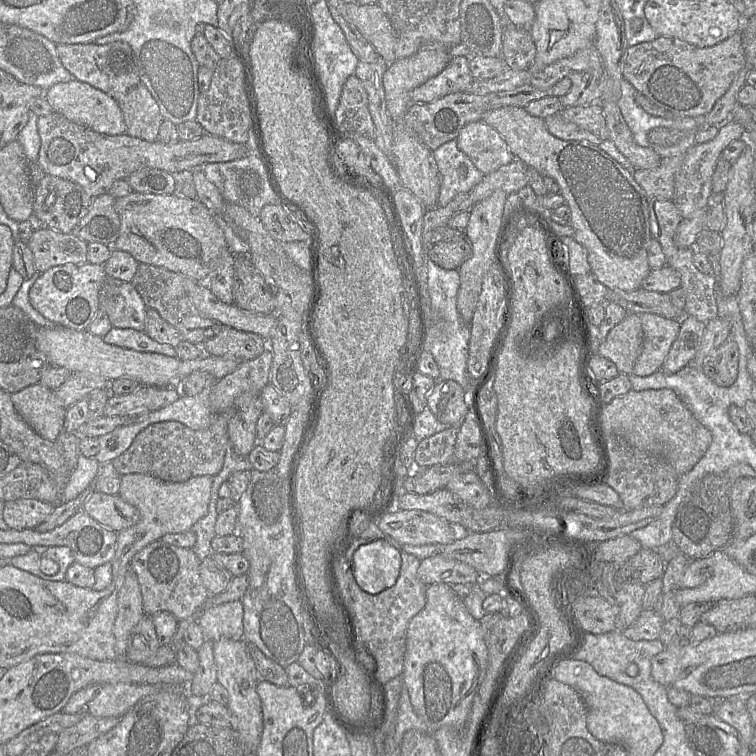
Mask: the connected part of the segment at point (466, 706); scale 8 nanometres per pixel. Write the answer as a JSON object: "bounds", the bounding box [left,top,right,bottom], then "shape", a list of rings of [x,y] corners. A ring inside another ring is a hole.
{"bounds":[403,585,488,734],"shape":[[[429,585],[425,595],[424,608],[408,625],[403,681],[415,713],[428,727],[427,734],[433,734],[442,726],[462,730],[486,674],[488,649],[480,621],[470,614],[452,585]]]}

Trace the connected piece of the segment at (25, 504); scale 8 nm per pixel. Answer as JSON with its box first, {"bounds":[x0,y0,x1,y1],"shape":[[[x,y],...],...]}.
{"bounds":[3,499,54,529],"shape":[[[37,499],[6,501],[3,506],[3,519],[9,529],[34,529],[54,511],[54,506]]]}

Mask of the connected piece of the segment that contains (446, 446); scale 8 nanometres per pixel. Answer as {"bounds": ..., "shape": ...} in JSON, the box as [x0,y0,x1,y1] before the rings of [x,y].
{"bounds":[414,427,459,468],"shape":[[[448,427],[418,443],[414,468],[427,468],[454,462],[454,447],[459,427]]]}

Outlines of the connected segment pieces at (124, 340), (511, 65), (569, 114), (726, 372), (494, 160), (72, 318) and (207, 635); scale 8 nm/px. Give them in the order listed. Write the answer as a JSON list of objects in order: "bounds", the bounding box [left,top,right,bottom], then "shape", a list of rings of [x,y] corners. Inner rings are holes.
[{"bounds":[102,327,176,358],"shape":[[[112,327],[102,338],[106,344],[142,353],[155,353],[176,358],[176,350],[167,344],[160,344],[145,334],[134,329]]]},{"bounds":[501,24,535,69],"shape":[[[512,24],[503,28],[501,56],[509,69],[529,69],[534,62],[535,54],[535,45],[528,30]]]},{"bounds":[558,103,609,141],"shape":[[[599,103],[563,108],[558,114],[566,121],[591,132],[601,141],[609,138],[605,118]]]},{"bounds":[701,338,738,386],"shape":[[[730,338],[704,360],[701,370],[716,385],[731,386],[738,371],[738,348]]]},{"bounds":[456,121,515,175],"shape":[[[483,121],[465,125],[456,140],[458,149],[483,175],[490,174],[515,159],[502,136]]]},{"bounds":[29,264,107,331],"shape":[[[64,264],[41,273],[29,291],[32,307],[44,318],[61,327],[85,331],[99,309],[100,287],[107,277],[104,265]]]},{"bounds":[197,600,243,642],"shape":[[[240,600],[227,602],[221,605],[213,606],[197,615],[197,621],[202,629],[204,642],[217,641],[220,638],[226,638],[233,641],[243,639],[243,605]]]}]

